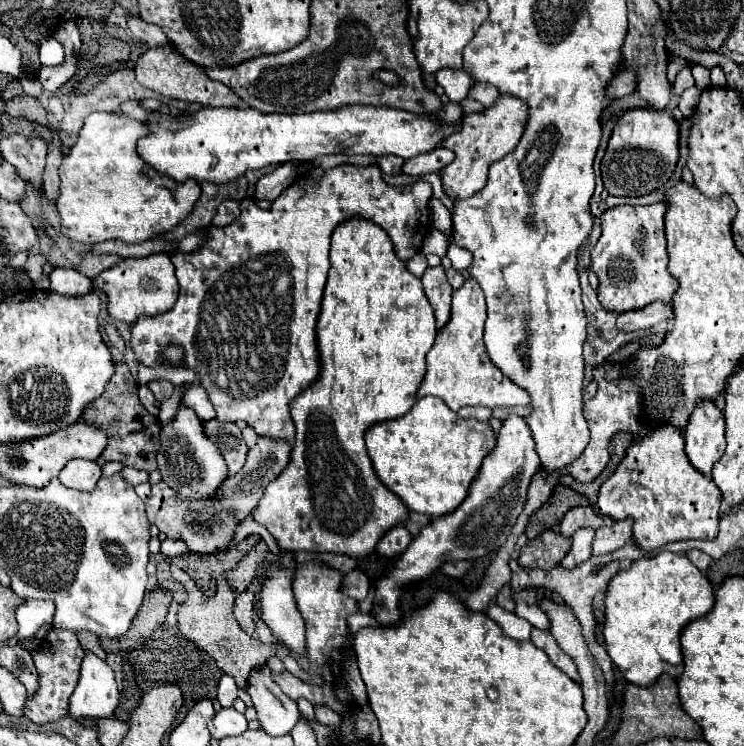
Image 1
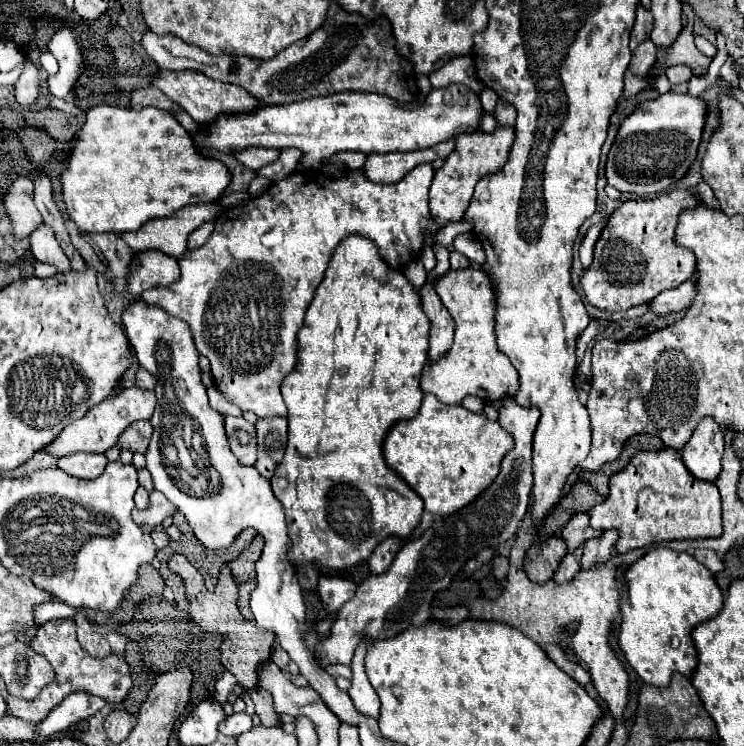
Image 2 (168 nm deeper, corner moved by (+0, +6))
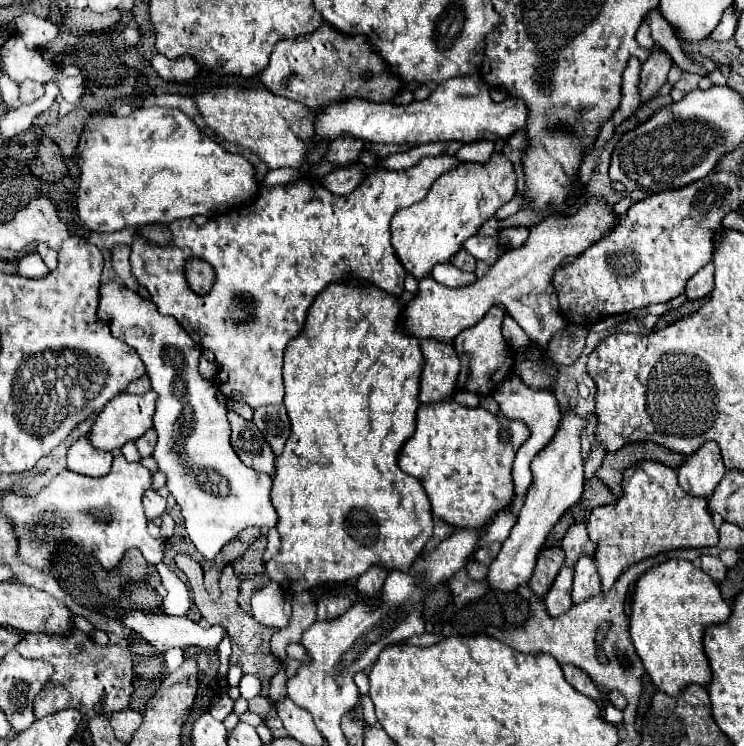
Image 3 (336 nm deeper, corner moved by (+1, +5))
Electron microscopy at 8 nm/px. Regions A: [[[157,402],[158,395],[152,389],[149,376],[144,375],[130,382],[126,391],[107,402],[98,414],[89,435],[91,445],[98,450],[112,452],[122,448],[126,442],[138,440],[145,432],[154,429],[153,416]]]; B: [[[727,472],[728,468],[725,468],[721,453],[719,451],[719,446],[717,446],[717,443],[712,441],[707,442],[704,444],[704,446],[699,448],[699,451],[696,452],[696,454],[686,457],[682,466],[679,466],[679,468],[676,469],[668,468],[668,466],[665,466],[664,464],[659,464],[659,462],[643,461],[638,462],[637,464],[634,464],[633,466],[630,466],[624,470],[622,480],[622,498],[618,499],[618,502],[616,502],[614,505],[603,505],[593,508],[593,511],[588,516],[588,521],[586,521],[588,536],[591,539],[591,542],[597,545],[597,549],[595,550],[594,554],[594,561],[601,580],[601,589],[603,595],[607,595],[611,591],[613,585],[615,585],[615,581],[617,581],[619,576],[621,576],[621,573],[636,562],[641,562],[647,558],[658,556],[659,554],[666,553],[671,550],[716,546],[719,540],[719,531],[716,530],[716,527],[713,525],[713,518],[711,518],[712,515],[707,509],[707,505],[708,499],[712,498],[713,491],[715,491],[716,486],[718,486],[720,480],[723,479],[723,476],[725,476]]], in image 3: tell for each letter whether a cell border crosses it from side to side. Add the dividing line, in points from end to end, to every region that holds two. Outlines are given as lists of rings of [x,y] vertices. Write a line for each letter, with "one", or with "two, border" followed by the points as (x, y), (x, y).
A: two, border (151, 389), (137, 394), (126, 392)
B: two, border (676, 469), (677, 482), (690, 495), (707, 499)

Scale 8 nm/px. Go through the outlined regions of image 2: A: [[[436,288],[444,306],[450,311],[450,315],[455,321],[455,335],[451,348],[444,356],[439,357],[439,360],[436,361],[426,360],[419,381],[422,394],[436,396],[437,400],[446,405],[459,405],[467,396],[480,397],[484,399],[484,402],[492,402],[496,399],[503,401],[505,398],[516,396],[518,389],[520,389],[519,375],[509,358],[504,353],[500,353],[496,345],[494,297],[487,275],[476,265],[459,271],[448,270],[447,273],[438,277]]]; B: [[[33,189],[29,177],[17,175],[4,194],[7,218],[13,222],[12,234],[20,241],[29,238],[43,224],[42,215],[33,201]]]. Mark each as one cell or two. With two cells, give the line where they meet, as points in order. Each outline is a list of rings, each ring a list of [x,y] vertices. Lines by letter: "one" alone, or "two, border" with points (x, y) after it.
A: one
B: one

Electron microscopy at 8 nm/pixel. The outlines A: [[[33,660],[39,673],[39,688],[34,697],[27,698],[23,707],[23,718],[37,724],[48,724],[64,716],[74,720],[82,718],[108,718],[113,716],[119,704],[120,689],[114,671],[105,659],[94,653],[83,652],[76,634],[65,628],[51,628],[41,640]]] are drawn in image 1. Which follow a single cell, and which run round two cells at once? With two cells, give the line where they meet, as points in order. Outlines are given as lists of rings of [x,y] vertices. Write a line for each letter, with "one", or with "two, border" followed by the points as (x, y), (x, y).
A: two, border (85, 652), (80, 663), (79, 678), (68, 699), (67, 715)

